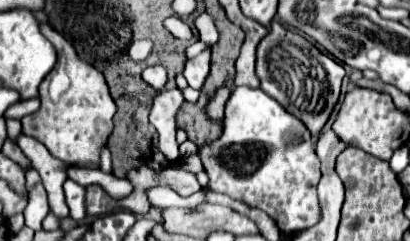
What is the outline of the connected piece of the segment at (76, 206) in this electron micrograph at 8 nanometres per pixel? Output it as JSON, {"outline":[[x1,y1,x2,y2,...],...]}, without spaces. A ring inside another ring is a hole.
{"outline":[[68,179,64,183,64,197,66,197,66,205,70,209,70,217,76,221,82,221,86,217,84,211,84,187,74,183,72,179]]}

